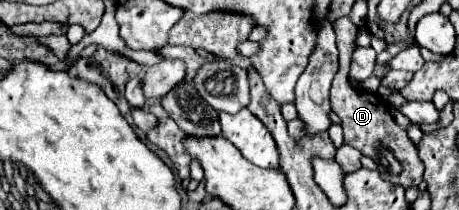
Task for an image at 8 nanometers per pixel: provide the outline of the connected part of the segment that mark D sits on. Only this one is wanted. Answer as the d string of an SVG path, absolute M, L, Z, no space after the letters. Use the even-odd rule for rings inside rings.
M342 16L336 20L334 30L336 30L336 46L340 52L340 70L332 82L332 88L330 88L330 106L342 120L344 142L348 146L360 150L364 156L370 156L372 160L376 160L378 172L384 180L394 182L394 184L402 184L404 188L420 184L424 166L418 158L418 150L416 150L414 142L408 138L406 130L394 122L386 102L378 94L348 86L346 66L350 66L350 54L354 50L354 36L356 36L358 28L350 22L348 16Z

